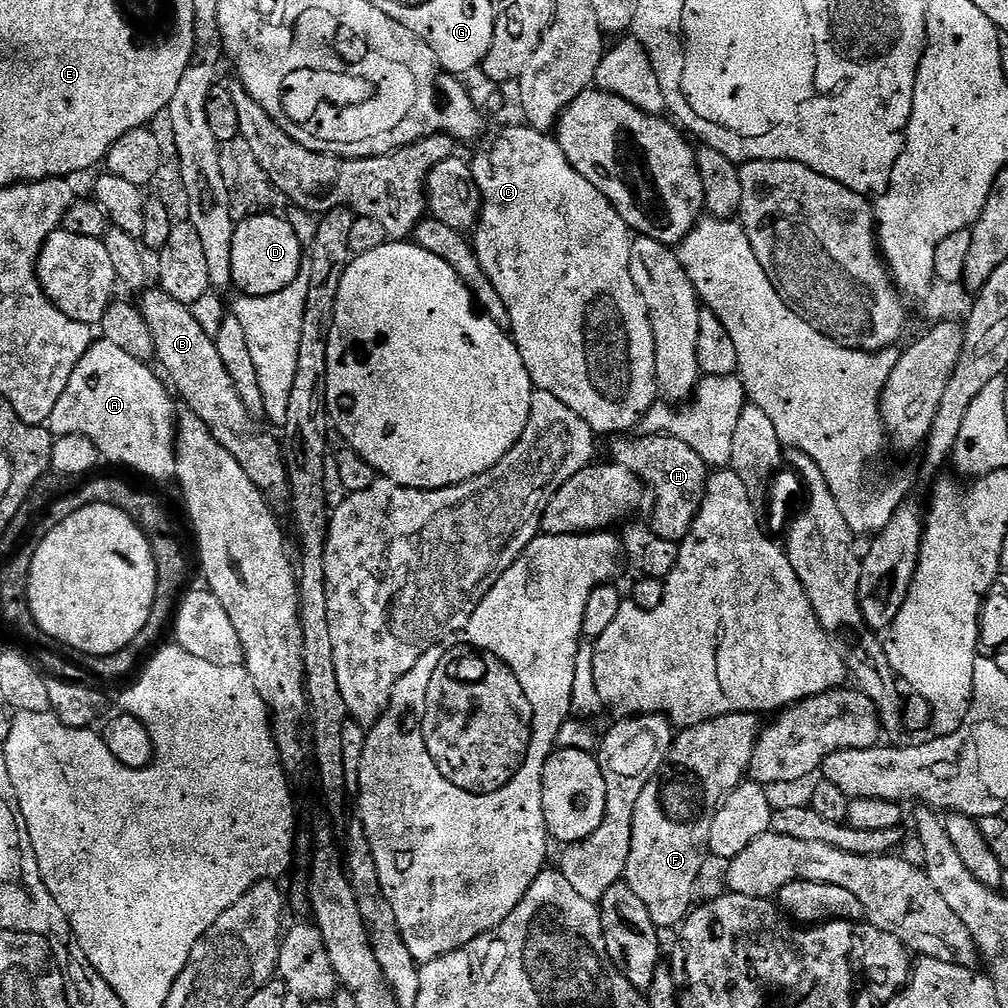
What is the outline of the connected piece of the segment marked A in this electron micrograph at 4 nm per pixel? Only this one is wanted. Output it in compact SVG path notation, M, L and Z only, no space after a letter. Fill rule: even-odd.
M103 338L97 339L86 350L86 354L82 354L78 366L74 366L74 374L70 374L70 382L66 382L66 390L62 390L62 398L58 398L54 414L50 414L47 427L53 437L85 435L86 438L93 440L94 446L105 461L108 459L112 464L133 468L134 471L141 472L152 480L171 481L176 475L178 404L169 385L148 368L151 367L145 361L130 358L130 354L126 354L119 346L114 346L114 342Z

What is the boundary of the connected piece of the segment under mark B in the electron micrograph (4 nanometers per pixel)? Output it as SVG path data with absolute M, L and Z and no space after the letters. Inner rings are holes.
M159 286L149 287L139 297L138 307L142 318L146 318L146 326L150 326L150 334L154 334L156 360L164 367L163 375L170 381L182 404L184 399L183 407L206 422L210 434L218 438L220 445L230 450L234 458L238 458L238 466L250 474L250 482L254 482L254 486L258 486L265 494L273 492L276 496L285 495L288 471L284 465L281 441L263 432L252 421L255 420L253 413L242 404L242 398L238 398L238 390L234 388L226 366L222 366L215 339L202 330L191 307L178 302L178 298L170 298L170 294L166 294Z

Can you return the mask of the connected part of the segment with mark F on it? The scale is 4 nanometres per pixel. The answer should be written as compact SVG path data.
M739 712L716 716L710 722L702 722L693 728L685 728L673 739L672 749L664 759L664 764L650 778L646 790L634 806L634 826L630 842L630 858L626 862L623 883L638 894L638 899L646 906L650 918L657 929L683 925L688 913L694 907L692 895L696 892L696 879L704 868L704 856L708 852L710 822L718 806L738 785L745 783L748 776L750 758L754 754L756 739L762 731L762 720L755 712Z

